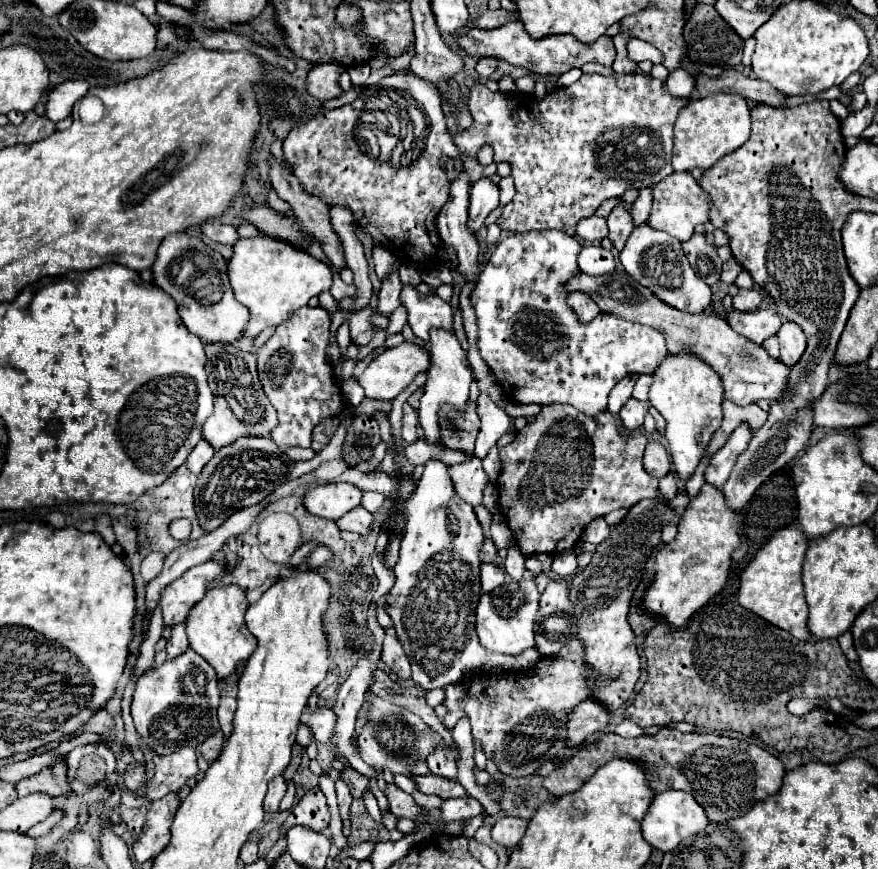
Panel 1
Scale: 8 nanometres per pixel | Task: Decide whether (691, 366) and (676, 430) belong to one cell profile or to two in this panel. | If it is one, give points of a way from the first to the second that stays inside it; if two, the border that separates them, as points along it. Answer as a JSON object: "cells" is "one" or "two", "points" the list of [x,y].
{"cells":"one","points":[[684,398]]}

